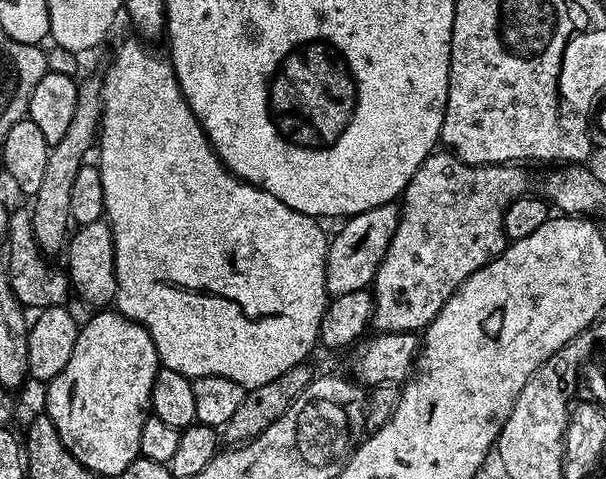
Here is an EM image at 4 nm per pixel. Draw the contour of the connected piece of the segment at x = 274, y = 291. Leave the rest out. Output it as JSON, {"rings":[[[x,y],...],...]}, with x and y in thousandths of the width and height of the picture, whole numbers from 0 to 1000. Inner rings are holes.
{"rings":[[[231,84],[205,88],[191,104],[185,132],[178,138],[178,165],[168,171],[172,234],[165,251],[162,315],[165,313],[165,365],[172,403],[172,445],[180,476],[188,493],[188,559],[191,562],[190,645],[221,668],[229,681],[239,681],[254,710],[254,727],[264,745],[269,770],[285,772],[309,789],[333,785],[373,785],[404,810],[426,802],[446,802],[465,777],[497,762],[515,729],[523,729],[528,678],[535,647],[541,641],[545,616],[538,601],[538,534],[541,532],[543,491],[526,461],[510,447],[492,443],[465,418],[446,409],[446,401],[427,388],[414,388],[386,363],[378,363],[368,338],[353,326],[337,267],[310,223],[304,194],[290,165],[282,127],[264,113],[256,113],[249,94]]]}

